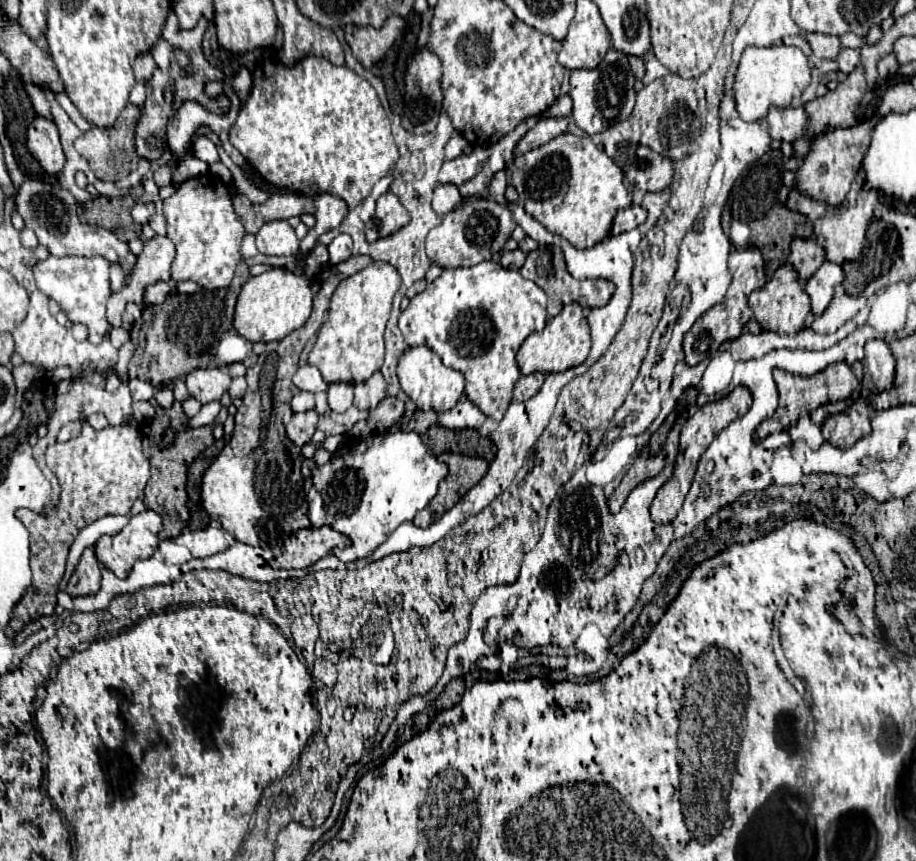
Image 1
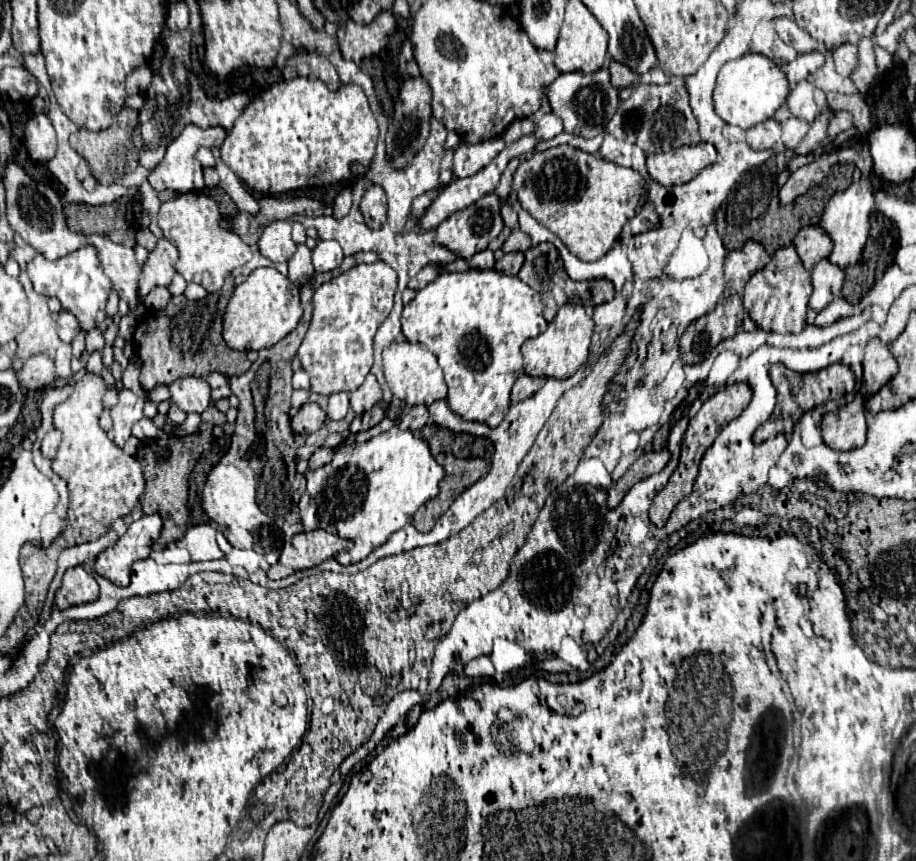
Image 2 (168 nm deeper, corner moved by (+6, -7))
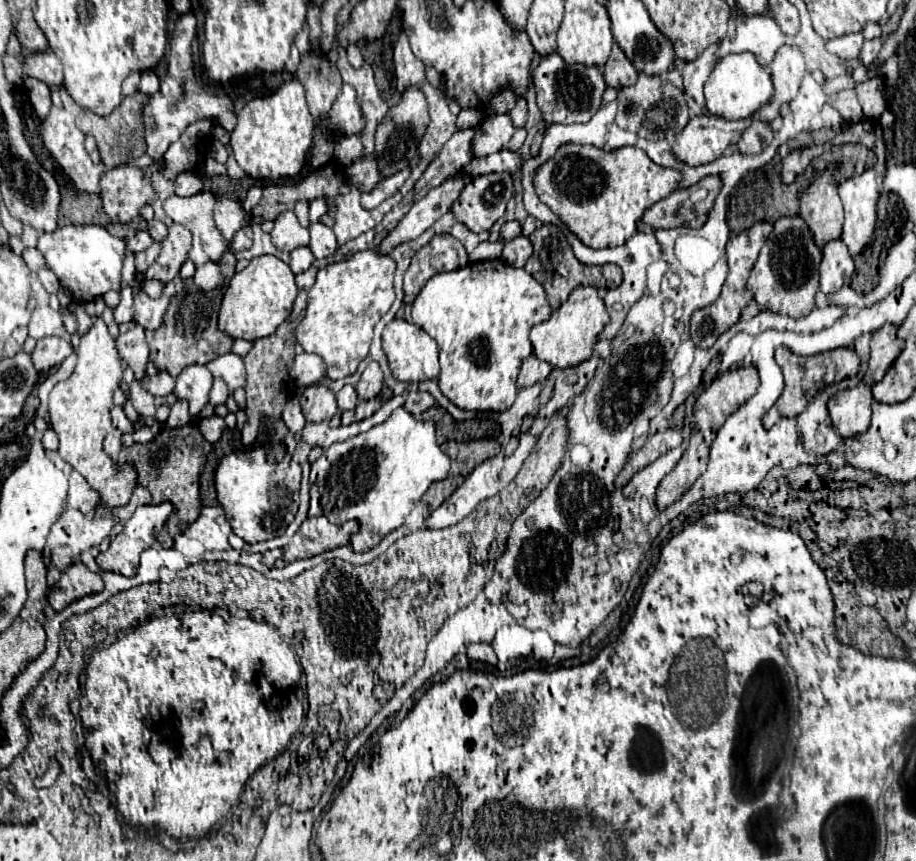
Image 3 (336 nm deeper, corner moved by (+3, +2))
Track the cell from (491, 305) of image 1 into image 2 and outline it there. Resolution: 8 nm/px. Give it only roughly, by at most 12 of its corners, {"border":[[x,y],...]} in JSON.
{"border":[[442,273],[402,331],[444,369],[448,407],[498,427],[526,339],[546,331],[518,277]]}

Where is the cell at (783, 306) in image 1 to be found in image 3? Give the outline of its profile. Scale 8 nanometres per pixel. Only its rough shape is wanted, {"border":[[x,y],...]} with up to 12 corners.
{"border":[[779,218],[747,288],[771,312],[815,306],[821,248],[799,218]]}

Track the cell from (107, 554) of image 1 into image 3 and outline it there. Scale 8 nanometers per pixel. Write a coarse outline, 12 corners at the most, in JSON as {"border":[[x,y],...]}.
{"border":[[171,502],[139,506],[99,568],[135,576],[139,554],[156,541]]}

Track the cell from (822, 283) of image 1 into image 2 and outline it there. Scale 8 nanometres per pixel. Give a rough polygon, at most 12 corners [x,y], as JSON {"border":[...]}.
{"border":[[822,259],[812,269],[810,307],[822,311],[840,295],[844,271]]}

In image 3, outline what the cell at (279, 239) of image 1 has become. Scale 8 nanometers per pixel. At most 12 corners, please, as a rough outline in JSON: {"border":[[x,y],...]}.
{"border":[[291,210],[277,216],[271,242],[283,252],[309,244]]}

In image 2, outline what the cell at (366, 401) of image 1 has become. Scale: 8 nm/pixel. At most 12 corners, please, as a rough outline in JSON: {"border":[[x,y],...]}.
{"border":[[370,373],[350,393],[356,415],[366,413],[382,399],[380,385]]}

